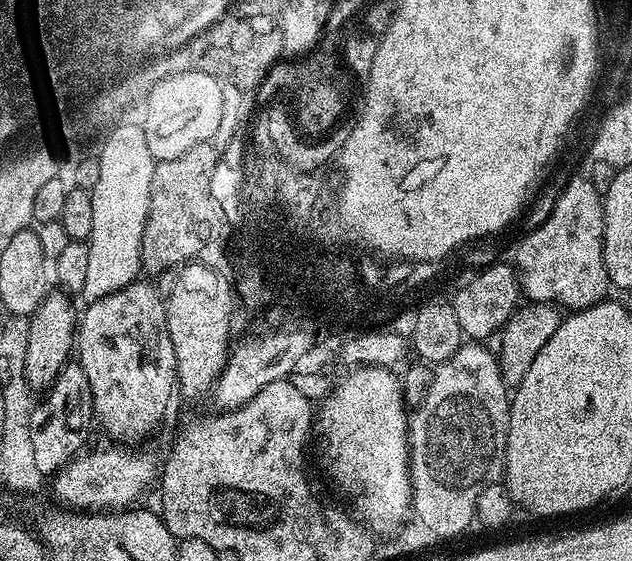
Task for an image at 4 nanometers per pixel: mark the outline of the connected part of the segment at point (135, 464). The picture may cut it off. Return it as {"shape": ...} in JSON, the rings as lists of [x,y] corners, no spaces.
{"shape":[[[107,444],[104,450],[92,454],[80,453],[71,463],[54,475],[51,490],[60,507],[84,512],[114,512],[134,507],[147,490],[147,485],[157,478],[157,462],[147,450],[132,448],[127,444]]]}

